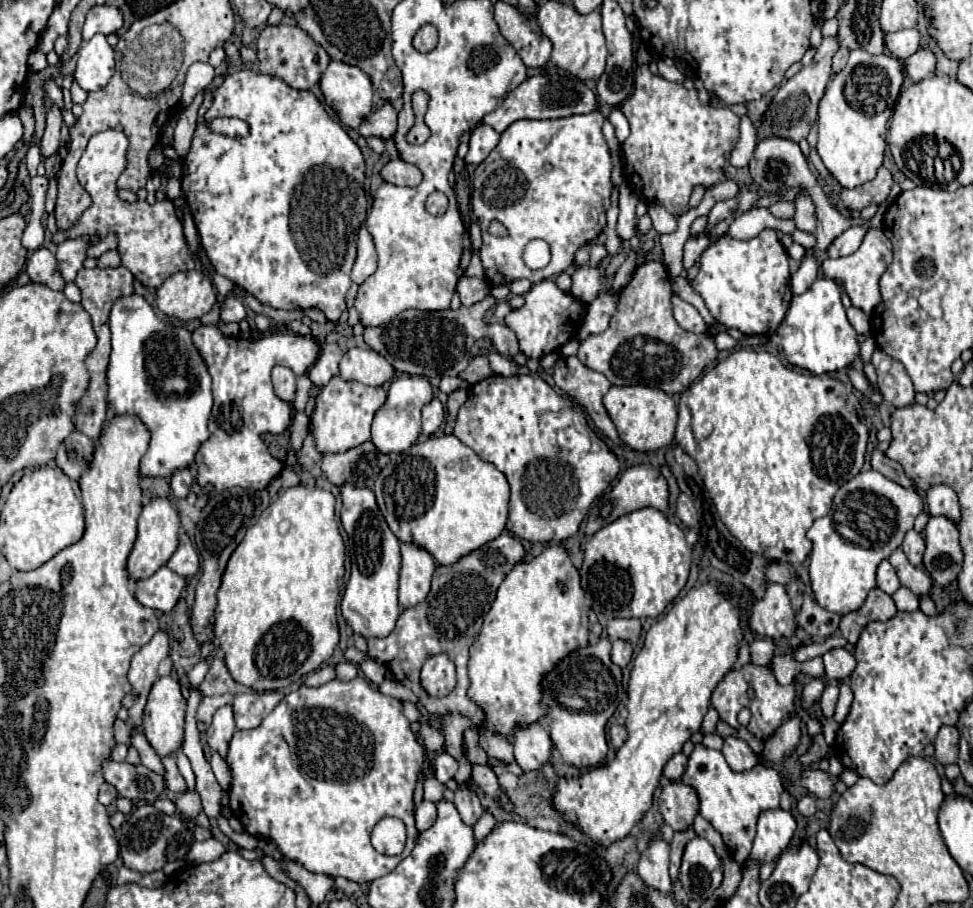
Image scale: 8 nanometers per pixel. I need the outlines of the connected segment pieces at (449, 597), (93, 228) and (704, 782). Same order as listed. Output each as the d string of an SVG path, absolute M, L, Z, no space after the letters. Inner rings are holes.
M504 531L494 541L460 557L454 565L448 565L448 567L438 565L434 571L432 589L430 589L428 597L422 603L418 603L410 609L404 609L390 635L366 639L368 655L386 663L392 669L392 673L396 675L396 679L404 687L412 689L418 695L420 703L428 709L428 713L434 713L434 715L458 713L458 715L470 717L476 727L484 727L486 713L482 711L480 705L476 705L468 697L468 687L470 687L468 649L476 641L476 635L482 629L482 617L490 609L498 585L510 573L510 569L524 559L524 555L526 555L526 551L524 551L520 539L514 537L512 533ZM438 653L446 653L456 665L456 687L446 697L430 697L420 685L420 669L422 669L424 661Z
M108 129L98 135L94 135L78 163L78 181L84 189L88 189L92 197L92 205L78 217L76 225L66 231L56 231L52 235L54 243L60 243L64 239L76 239L76 237L88 237L90 245L104 239L110 231L114 231L118 239L116 251L120 253L122 267L130 269L132 275L144 285L158 289L170 275L178 271L192 271L194 259L186 247L186 239L182 233L182 223L176 217L176 209L170 199L156 201L154 205L148 205L146 201L126 203L118 199L116 195L116 179L119 178L122 169L126 168L126 149L128 139L120 131Z
M702 743L694 745L686 771L682 773L682 783L696 789L700 799L700 815L710 821L716 831L722 833L726 847L740 865L752 851L758 815L764 809L778 807L780 793L784 791L782 781L778 775L774 775L774 771L770 771L770 767L762 767L762 763L758 763L750 771L734 771L720 751L706 749Z

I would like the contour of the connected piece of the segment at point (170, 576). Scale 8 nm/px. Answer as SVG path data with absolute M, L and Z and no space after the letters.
M166 565L160 567L152 577L136 581L136 599L150 609L158 609L162 613L170 613L174 605L178 603L182 589L184 589L184 577L170 571Z

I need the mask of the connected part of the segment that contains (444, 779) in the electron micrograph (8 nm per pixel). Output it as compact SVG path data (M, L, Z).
M442 753L434 763L434 777L440 783L448 783L456 775L456 769L458 769L458 763L454 761L454 757Z

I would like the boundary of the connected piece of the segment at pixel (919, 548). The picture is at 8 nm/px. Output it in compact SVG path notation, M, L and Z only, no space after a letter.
M910 529L904 537L904 543L902 543L902 551L904 555L908 557L908 561L912 565L922 565L922 555L924 555L924 537L920 533L916 533L914 529Z

